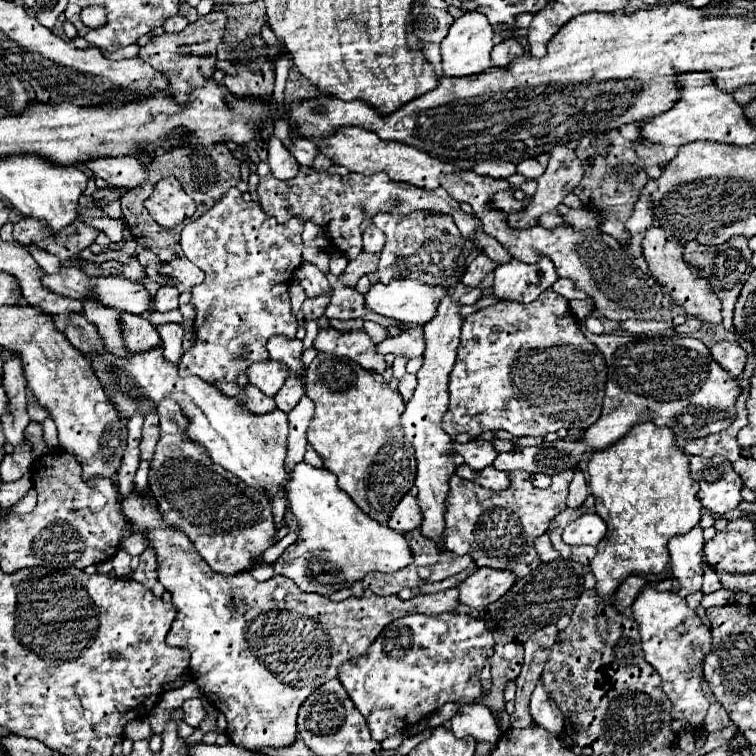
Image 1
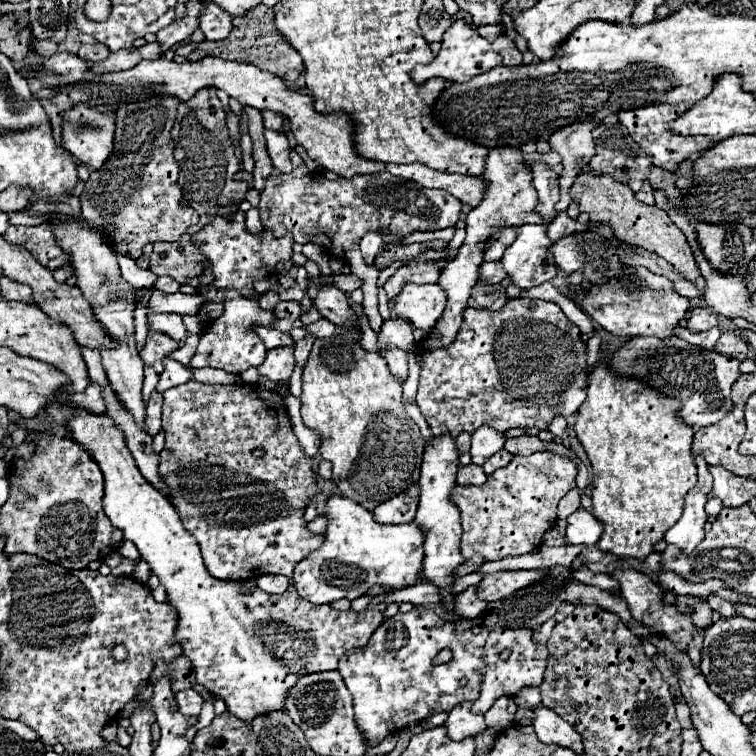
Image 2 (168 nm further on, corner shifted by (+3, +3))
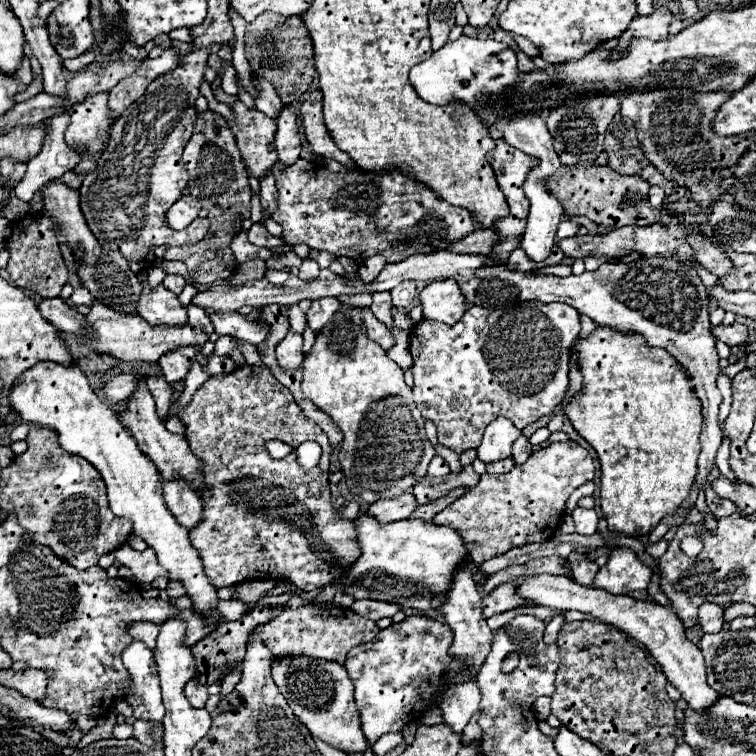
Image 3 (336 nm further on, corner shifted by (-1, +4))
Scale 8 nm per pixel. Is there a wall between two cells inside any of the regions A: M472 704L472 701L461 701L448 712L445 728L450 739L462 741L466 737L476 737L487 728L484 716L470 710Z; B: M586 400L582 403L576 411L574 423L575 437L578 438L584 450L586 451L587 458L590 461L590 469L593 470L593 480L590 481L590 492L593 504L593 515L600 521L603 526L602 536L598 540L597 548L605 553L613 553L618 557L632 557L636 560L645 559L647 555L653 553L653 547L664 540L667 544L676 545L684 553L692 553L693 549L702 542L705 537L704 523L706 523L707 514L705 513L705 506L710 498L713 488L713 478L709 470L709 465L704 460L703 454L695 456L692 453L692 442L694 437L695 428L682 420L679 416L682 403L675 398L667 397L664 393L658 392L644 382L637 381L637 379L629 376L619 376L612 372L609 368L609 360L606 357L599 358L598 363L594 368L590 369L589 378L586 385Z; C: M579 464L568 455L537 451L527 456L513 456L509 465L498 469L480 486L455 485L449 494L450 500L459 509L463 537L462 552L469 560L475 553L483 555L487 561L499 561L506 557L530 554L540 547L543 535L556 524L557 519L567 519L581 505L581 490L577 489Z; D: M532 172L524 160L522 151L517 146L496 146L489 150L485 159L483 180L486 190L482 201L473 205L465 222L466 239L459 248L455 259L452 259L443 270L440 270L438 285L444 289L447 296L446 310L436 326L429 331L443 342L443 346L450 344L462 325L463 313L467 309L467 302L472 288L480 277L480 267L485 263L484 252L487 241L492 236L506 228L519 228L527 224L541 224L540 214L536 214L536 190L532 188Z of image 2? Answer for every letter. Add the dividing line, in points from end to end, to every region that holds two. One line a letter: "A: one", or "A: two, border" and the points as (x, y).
A: one
B: two, border (695, 456), (696, 481), (685, 494), (683, 510), (680, 516), (664, 533), (663, 539)
C: two, border (576, 488), (572, 488), (558, 502), (556, 508), (557, 518)
D: one

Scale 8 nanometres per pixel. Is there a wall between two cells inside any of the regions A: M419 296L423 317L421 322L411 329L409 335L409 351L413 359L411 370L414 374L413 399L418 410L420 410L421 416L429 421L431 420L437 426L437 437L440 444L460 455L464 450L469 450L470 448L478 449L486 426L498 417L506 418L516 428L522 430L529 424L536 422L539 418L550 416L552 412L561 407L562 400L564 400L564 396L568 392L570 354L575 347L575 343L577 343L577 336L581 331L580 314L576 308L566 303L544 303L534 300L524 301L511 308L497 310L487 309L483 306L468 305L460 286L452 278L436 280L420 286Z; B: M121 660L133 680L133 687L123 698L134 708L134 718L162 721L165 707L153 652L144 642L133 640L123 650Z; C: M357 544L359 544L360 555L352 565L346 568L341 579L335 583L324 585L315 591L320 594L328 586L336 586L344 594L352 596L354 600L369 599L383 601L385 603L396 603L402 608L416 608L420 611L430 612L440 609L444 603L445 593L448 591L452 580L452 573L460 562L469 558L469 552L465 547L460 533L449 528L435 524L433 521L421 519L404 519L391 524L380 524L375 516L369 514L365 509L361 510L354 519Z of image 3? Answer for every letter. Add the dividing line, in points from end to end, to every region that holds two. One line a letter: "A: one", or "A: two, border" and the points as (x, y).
A: two, border (468, 305), (459, 318), (451, 325), (435, 319), (422, 319)
B: one
C: one

